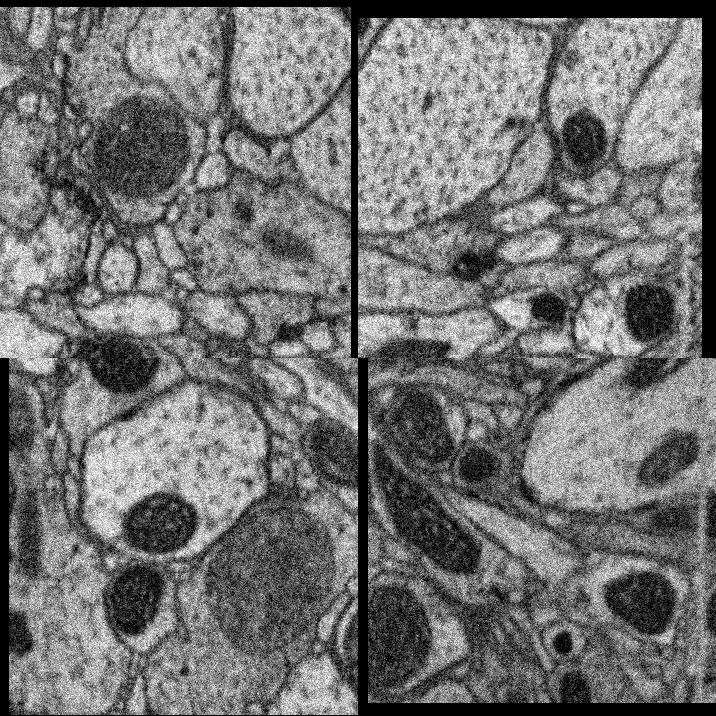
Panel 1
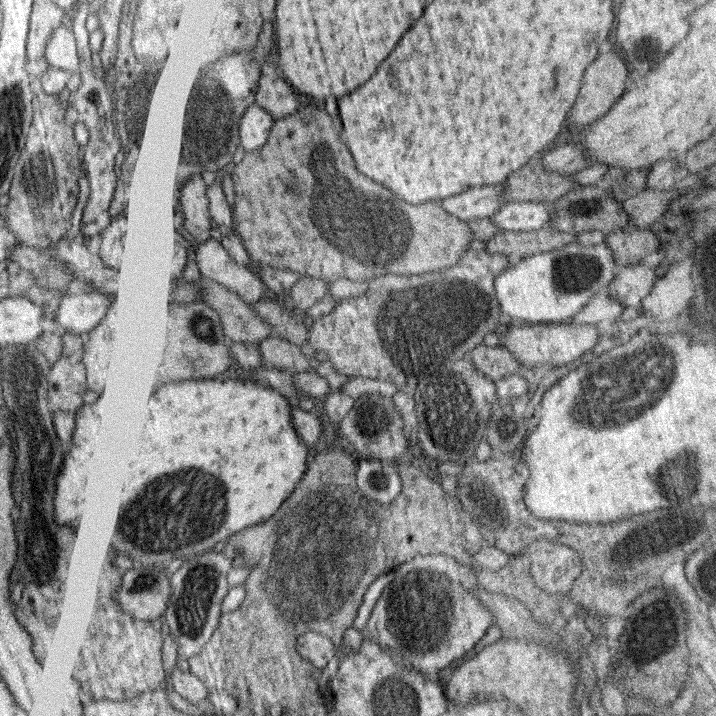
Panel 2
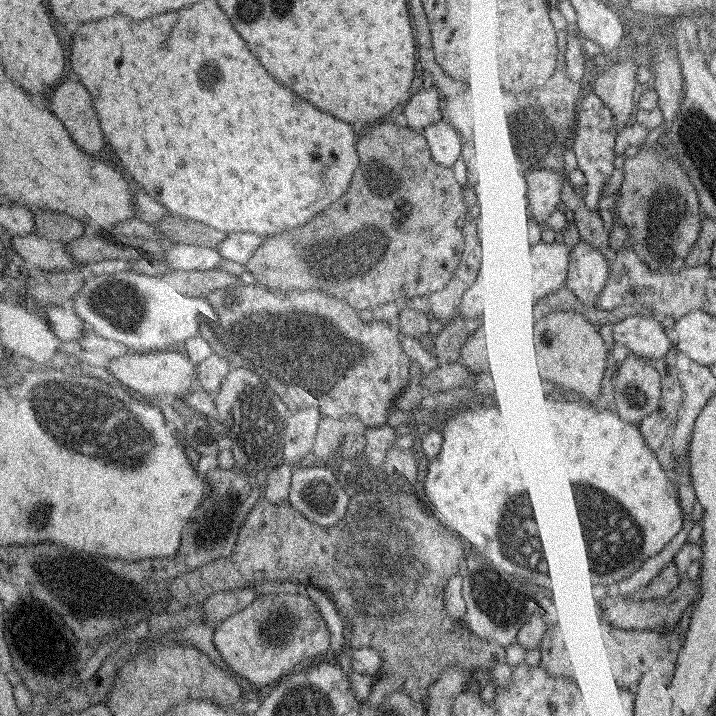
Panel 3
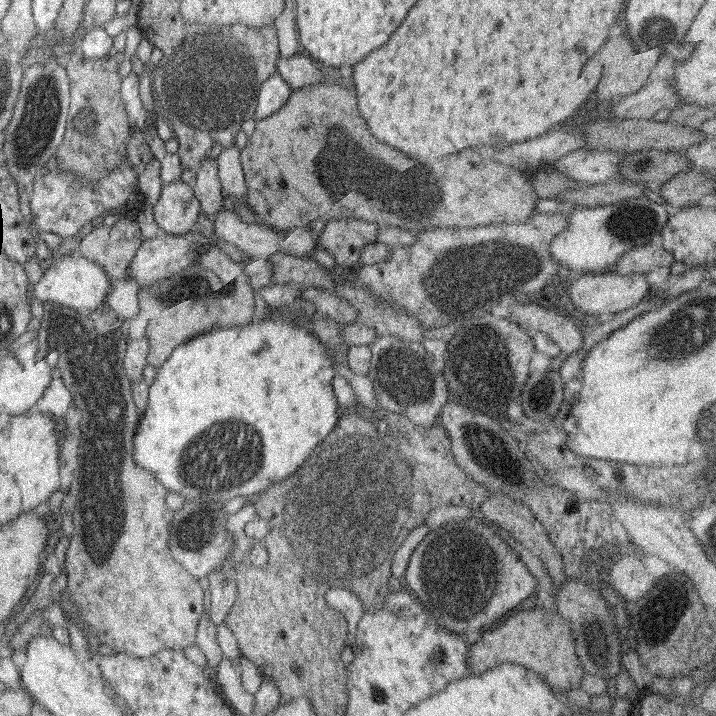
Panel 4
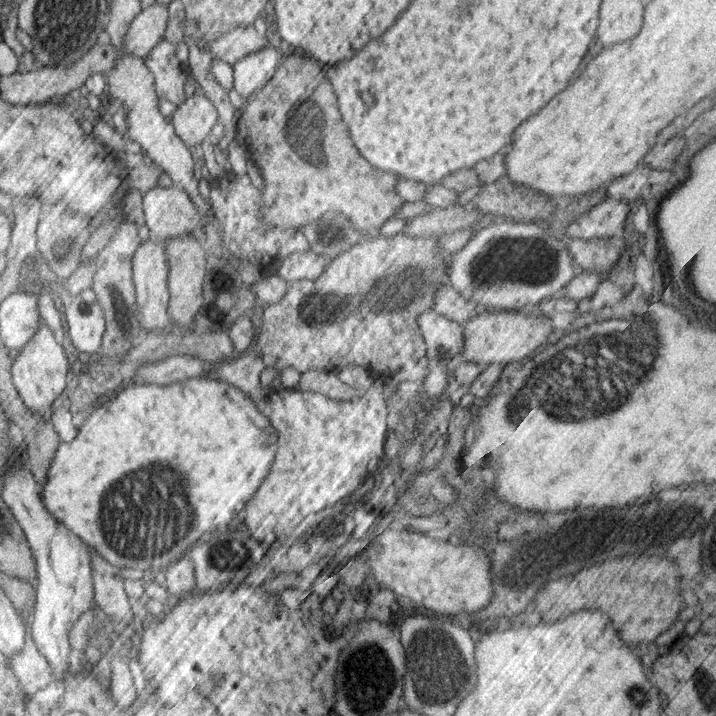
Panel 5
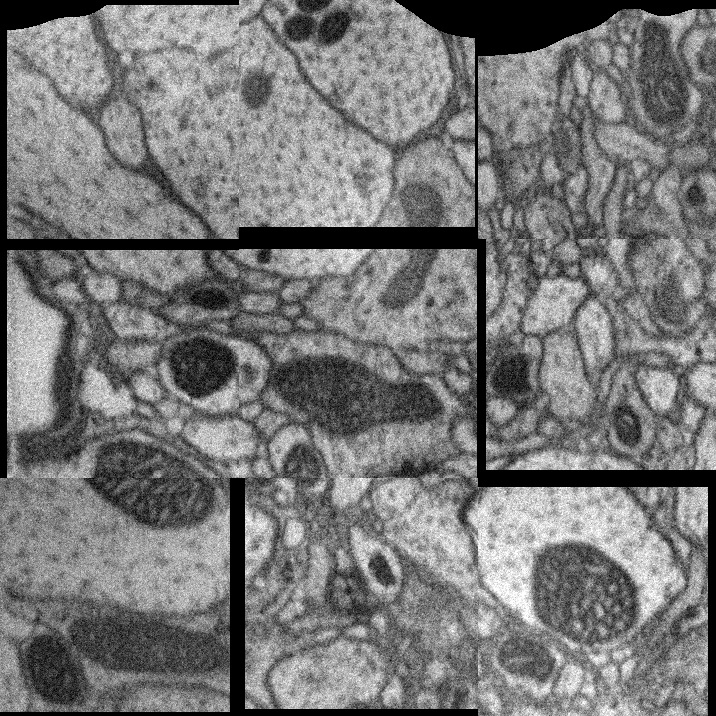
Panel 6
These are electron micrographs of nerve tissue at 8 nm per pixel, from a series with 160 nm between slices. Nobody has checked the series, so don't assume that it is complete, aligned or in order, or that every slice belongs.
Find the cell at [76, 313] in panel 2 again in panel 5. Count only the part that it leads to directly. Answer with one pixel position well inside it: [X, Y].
[85, 322]

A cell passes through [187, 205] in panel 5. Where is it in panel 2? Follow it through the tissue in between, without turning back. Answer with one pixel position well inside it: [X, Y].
[214, 263]

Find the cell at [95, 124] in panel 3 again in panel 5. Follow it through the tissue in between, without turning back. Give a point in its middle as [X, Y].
[622, 11]

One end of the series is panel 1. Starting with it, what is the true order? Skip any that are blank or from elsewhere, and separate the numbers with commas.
1, 4, 2, 3, 6, 5

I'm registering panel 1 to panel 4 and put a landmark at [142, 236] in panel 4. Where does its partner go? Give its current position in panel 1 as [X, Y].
[79, 306]

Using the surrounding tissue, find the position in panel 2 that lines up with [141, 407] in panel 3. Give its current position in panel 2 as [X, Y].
[558, 391]

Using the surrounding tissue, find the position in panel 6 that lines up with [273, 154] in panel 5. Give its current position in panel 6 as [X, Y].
[458, 255]

